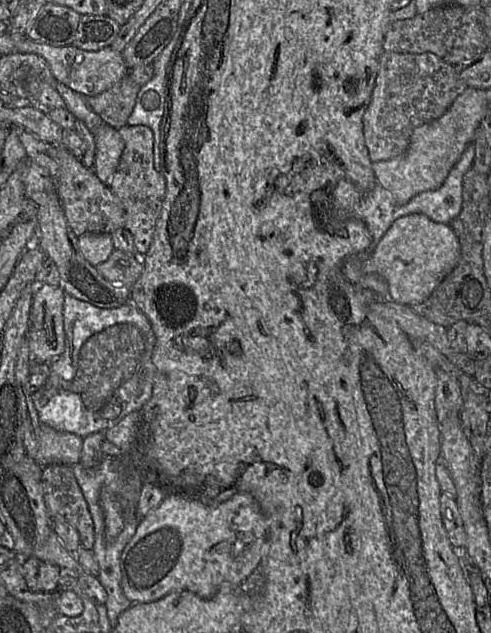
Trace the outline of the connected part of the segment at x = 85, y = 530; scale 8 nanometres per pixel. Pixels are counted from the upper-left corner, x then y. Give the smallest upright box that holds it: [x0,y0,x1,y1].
[43,464,95,550]

